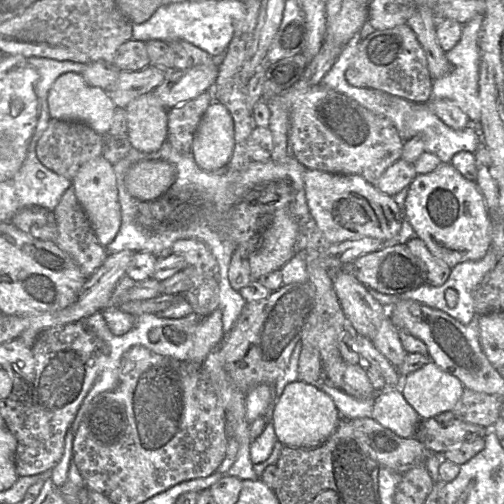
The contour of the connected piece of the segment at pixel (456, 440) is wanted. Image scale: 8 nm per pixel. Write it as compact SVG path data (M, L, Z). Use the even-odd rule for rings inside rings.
M435 418L421 419L414 438L433 453L443 455L447 450L477 438L484 438L488 428L454 418L447 426L440 425Z

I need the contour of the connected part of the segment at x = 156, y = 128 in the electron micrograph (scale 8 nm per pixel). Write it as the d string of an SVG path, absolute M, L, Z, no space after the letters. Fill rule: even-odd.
M153 91L128 104L127 129L131 145L144 152L155 152L168 137L167 110Z

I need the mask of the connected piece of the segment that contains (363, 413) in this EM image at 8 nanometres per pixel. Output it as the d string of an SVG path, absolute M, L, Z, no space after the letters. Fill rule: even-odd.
M328 382L310 384L317 386L333 400L339 415L346 419L371 418L373 400L359 399L338 389Z

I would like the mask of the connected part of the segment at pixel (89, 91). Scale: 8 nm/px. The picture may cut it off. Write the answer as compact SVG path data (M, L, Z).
M69 72L58 77L51 86L48 109L52 119L83 122L98 134L104 135L109 133L116 106L108 92L89 85L81 73Z

